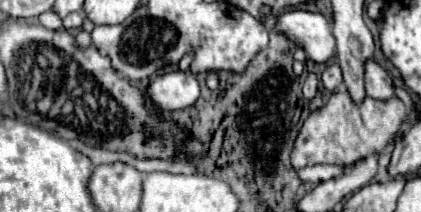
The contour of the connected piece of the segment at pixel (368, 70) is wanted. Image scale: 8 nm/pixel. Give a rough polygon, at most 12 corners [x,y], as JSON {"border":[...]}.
{"border":[[374,60],[364,64],[366,96],[394,96],[392,78]]}

